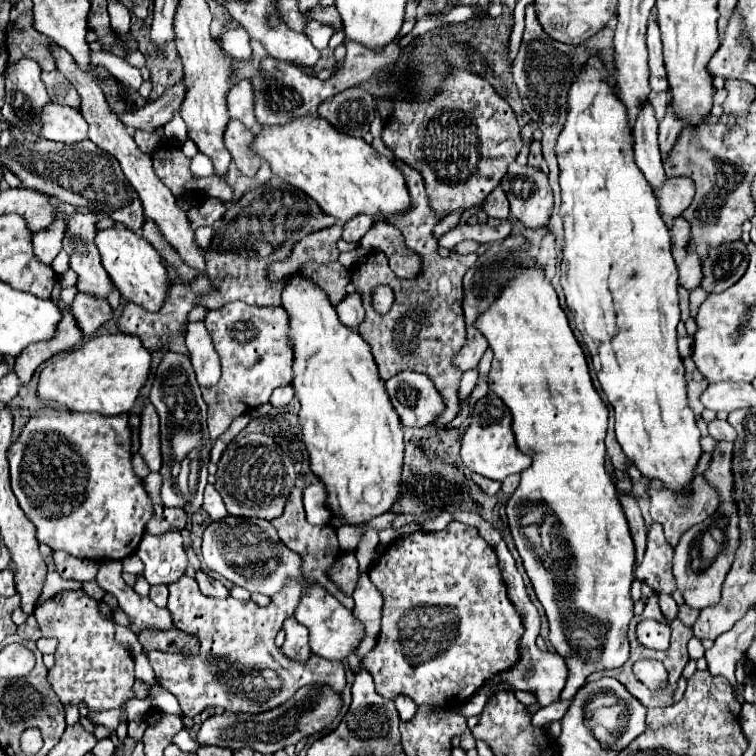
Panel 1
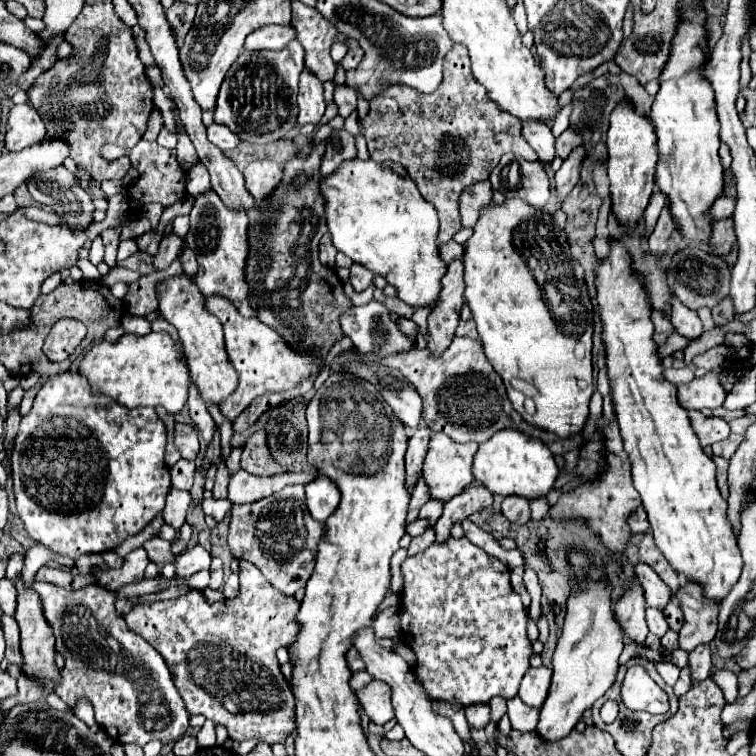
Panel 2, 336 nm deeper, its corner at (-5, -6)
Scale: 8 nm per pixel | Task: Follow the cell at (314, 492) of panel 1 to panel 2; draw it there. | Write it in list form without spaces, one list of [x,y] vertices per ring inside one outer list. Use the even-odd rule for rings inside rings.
[[[318,475],[306,485],[306,505],[314,519],[326,521],[340,503],[340,491],[334,481],[326,475]]]

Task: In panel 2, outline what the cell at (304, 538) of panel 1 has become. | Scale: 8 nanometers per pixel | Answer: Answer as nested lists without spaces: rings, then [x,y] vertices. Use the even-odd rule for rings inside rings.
[[[290,485],[256,503],[234,505],[232,517],[230,517],[228,547],[230,547],[230,553],[234,559],[254,563],[272,585],[276,585],[286,595],[294,595],[296,589],[306,585],[306,581],[310,579],[310,575],[314,571],[316,545],[322,535],[324,535],[324,523],[312,519],[312,515],[308,513],[304,485]],[[292,525],[304,525],[306,539],[304,539],[304,547],[300,551],[296,551],[294,555],[288,551],[288,559],[286,559],[282,555],[282,549],[286,551],[282,535],[292,535]]]

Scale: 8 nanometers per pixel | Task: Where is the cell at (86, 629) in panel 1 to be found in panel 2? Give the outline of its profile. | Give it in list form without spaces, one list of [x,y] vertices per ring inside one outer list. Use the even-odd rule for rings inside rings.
[[[32,583],[32,589],[40,595],[44,619],[54,631],[56,651],[64,655],[66,667],[62,671],[62,681],[54,685],[54,693],[66,701],[70,707],[76,705],[78,697],[86,697],[94,705],[96,721],[102,729],[118,743],[136,743],[146,745],[152,739],[160,739],[164,745],[178,741],[188,731],[190,713],[174,685],[172,673],[164,657],[140,635],[126,627],[126,621],[116,615],[116,591],[108,591],[96,583],[82,587],[80,591],[68,591],[52,583]]]

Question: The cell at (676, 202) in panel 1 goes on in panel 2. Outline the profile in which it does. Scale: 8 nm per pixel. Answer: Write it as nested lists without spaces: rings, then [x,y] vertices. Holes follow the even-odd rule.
[[[726,195],[720,197],[720,199],[714,203],[714,209],[710,209],[712,219],[726,219],[726,217],[732,217],[734,205],[736,205],[736,199],[734,199],[734,197],[726,197]]]

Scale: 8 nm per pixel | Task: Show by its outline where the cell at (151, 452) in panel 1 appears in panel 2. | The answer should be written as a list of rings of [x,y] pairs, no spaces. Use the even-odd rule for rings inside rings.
[[[176,423],[176,433],[174,433],[174,443],[182,453],[182,459],[194,461],[200,451],[200,441],[198,441],[198,431],[190,423]]]

